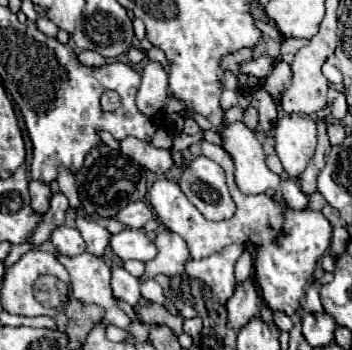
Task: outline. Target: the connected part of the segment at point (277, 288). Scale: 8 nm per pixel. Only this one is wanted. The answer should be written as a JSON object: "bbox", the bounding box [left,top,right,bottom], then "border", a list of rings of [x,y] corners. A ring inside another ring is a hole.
{"bbox":[150,142,332,316],"border":[[[202,142],[204,156],[218,162],[224,168],[229,192],[236,200],[236,214],[222,222],[210,222],[206,220],[198,208],[180,192],[178,182],[174,180],[156,180],[150,188],[150,204],[158,216],[158,220],[178,236],[182,236],[190,248],[192,258],[206,258],[214,252],[220,252],[228,244],[254,244],[256,246],[256,282],[262,290],[262,296],[266,304],[274,310],[282,310],[288,316],[292,316],[300,308],[300,300],[304,298],[304,288],[314,276],[316,264],[330,246],[332,238],[332,226],[324,218],[322,212],[314,210],[290,210],[282,208],[272,196],[266,194],[242,194],[235,183],[235,167],[231,156],[220,146],[214,146],[210,142]],[[288,228],[288,236],[284,236],[284,230]]]}

